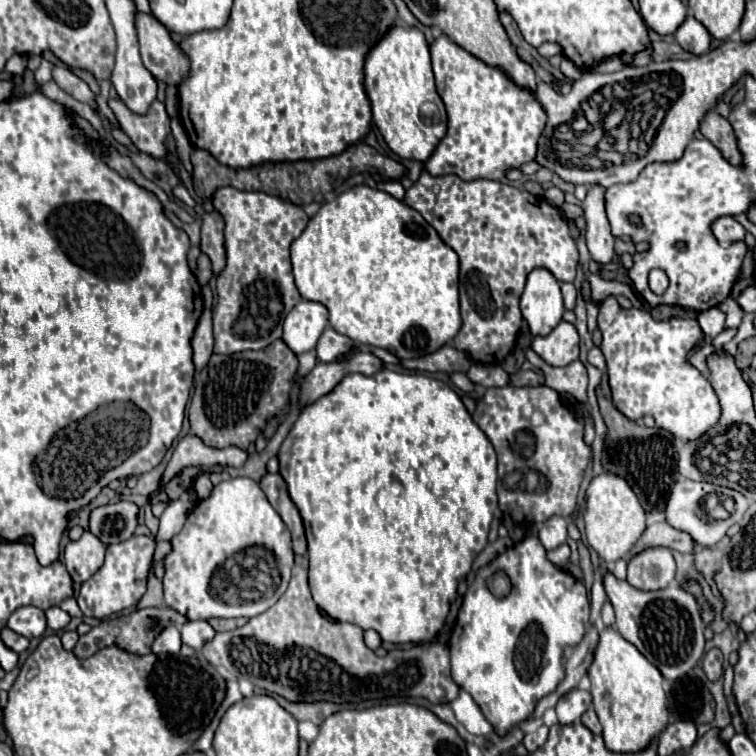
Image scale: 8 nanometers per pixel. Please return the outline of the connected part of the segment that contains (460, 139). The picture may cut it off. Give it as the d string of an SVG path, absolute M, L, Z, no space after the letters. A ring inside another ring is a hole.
M444 33L430 45L438 95L448 113L446 137L424 163L432 177L458 175L464 181L500 181L514 167L534 161L538 139L546 127L546 113L536 95L518 87L504 71L474 57Z

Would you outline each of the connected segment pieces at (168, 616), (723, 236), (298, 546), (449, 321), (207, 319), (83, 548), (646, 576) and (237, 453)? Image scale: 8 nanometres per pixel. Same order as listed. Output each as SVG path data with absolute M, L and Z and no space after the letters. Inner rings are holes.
M146 607L146 609L136 609L128 615L120 615L120 617L112 617L112 619L102 619L100 625L92 627L86 635L80 637L78 645L74 647L74 655L80 657L80 659L86 659L86 657L92 657L96 651L104 649L104 647L110 647L110 645L116 645L128 653L134 653L134 655L148 655L150 653L150 647L154 643L154 639L168 627L168 625L184 625L188 621L188 617L180 615L178 611L170 609L170 607Z
M720 217L720 221L712 223L712 231L722 245L744 241L746 235L746 229L734 217Z
M266 473L260 479L260 487L262 487L264 495L268 497L268 501L272 503L272 507L280 513L286 527L292 531L294 553L296 555L306 555L306 537L304 537L302 519L298 515L296 505L292 503L292 499L288 495L288 487L286 487L286 481L282 479L282 475L280 473L274 473L274 475Z
M358 185L350 191L340 193L334 201L324 203L320 207L320 211L310 219L304 233L292 243L290 251L292 251L294 279L296 279L296 287L298 287L300 295L308 301L322 303L330 313L330 319L328 319L330 325L338 333L342 333L342 335L358 341L358 343L382 347L382 349L390 351L392 355L396 355L398 359L414 359L414 357L424 357L424 355L434 353L442 345L450 343L454 339L454 335L460 331L462 321L460 321L460 305L458 305L458 255L456 255L456 251L440 239L436 229L420 213L410 209L406 203L394 199L386 191L378 191L378 189L370 189L366 185Z
M206 309L198 321L198 327L194 331L194 337L192 337L192 351L194 351L194 367L196 367L196 373L200 373L210 355L212 355L212 345L214 345L214 339L212 339L212 317L210 317L210 311Z
M84 531L78 541L70 541L66 545L62 559L74 583L88 581L102 567L104 551L104 543L90 531Z
M648 547L628 561L626 581L644 591L658 591L674 581L676 563L668 547Z
M186 435L178 441L164 477L160 481L160 487L164 487L178 471L186 469L186 467L202 467L202 469L210 469L212 465L230 465L230 467L242 467L248 459L248 453L240 447L226 447L226 449L212 449L208 445L202 443L200 437L196 435Z

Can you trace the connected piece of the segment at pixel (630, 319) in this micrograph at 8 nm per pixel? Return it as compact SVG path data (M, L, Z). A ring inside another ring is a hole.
M610 295L610 297L606 297L606 301L602 301L602 305L600 305L598 329L602 331L602 345L600 345L600 349L602 349L602 353L604 353L606 367L608 367L608 383L610 383L610 391L612 391L612 403L614 403L614 407L616 407L622 415L626 415L630 421L638 421L638 419L642 419L642 417L646 417L646 415L652 415L654 421L656 421L656 427L666 429L666 431L670 431L672 435L678 435L680 441L690 441L692 437L700 437L700 433L704 433L704 429L710 429L710 427L718 421L718 417L720 417L720 403L718 403L718 397L716 397L716 393L714 393L710 381L688 361L688 353L690 353L690 349L694 347L694 343L698 341L698 337L700 337L700 333L702 333L702 329L700 329L700 325L698 325L696 319L670 317L670 319L666 319L666 321L654 321L652 315L650 315L648 311L644 311L644 309L622 309L622 307L618 305L616 297Z

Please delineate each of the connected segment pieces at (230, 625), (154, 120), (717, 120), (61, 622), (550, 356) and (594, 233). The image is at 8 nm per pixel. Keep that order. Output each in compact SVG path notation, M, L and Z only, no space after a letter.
M210 619L210 625L216 631L232 631L238 629L240 625L244 625L248 619Z
M154 101L146 115L116 115L116 117L120 121L122 131L132 139L132 143L140 151L156 159L164 159L166 155L164 139L170 133L170 119L160 101Z
M716 109L706 111L706 115L700 121L700 133L706 139L710 139L732 165L740 165L742 157L740 151L736 149L736 137L732 125L722 115L718 115Z
M52 607L46 611L46 619L48 619L48 627L54 631L64 629L70 623L70 615L66 611L62 611L60 607Z
M560 321L548 335L536 335L532 339L532 349L554 367L564 367L578 359L578 331L572 323Z
M594 183L588 185L588 195L582 201L586 217L586 245L592 253L592 259L600 265L606 265L614 257L614 237L604 211L604 187Z

